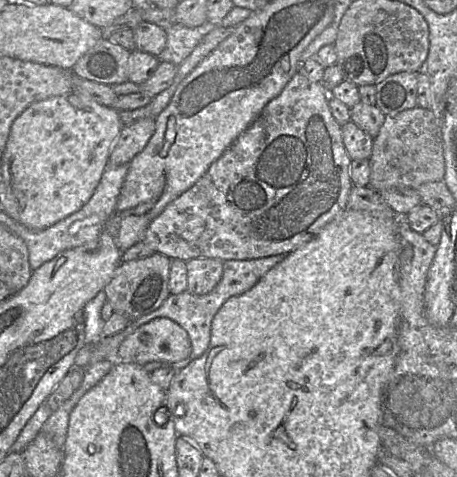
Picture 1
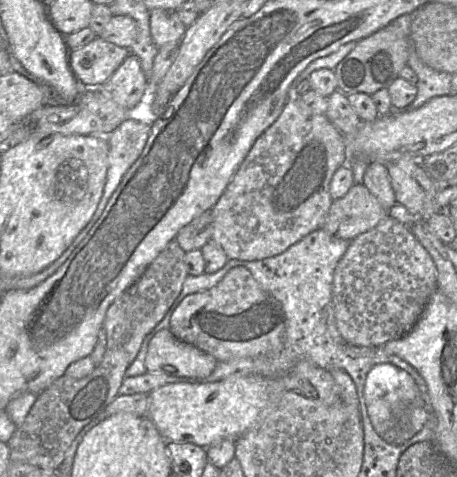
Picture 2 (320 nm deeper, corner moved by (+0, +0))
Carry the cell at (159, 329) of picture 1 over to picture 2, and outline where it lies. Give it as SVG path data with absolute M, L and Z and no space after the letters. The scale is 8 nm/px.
M167 328L153 335L144 361L147 372L197 379L209 376L217 362L212 355L178 339Z

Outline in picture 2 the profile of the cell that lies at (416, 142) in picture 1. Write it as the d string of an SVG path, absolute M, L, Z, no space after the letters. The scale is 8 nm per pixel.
M355 184L343 198L333 201L321 228L334 237L352 241L388 216L366 186Z

